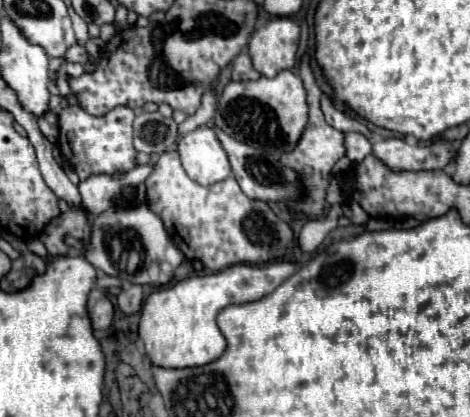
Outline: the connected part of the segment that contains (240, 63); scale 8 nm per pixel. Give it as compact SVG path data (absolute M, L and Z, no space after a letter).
M246 52L238 54L232 60L232 80L256 80L256 78L260 78L260 74L252 68L248 54Z

